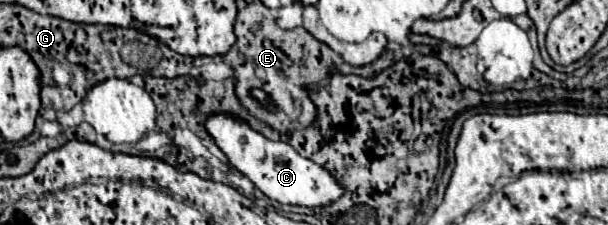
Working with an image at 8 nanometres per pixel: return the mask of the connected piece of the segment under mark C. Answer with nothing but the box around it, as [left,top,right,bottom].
[205,113,343,207]

